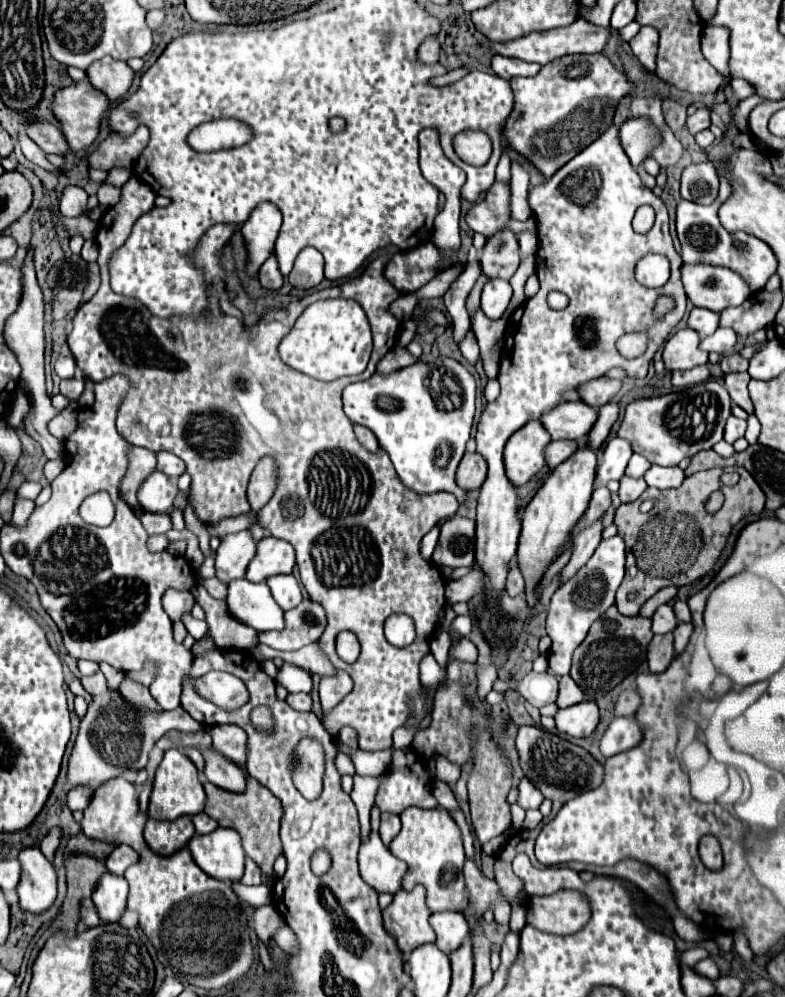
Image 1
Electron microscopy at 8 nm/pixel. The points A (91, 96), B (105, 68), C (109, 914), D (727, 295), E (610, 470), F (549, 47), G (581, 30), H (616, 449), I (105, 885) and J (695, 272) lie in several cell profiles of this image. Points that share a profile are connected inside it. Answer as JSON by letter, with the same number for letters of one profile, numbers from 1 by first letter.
{"A":1,"B":2,"C":3,"D":4,"E":5,"F":6,"G":6,"H":5,"I":3,"J":4}

